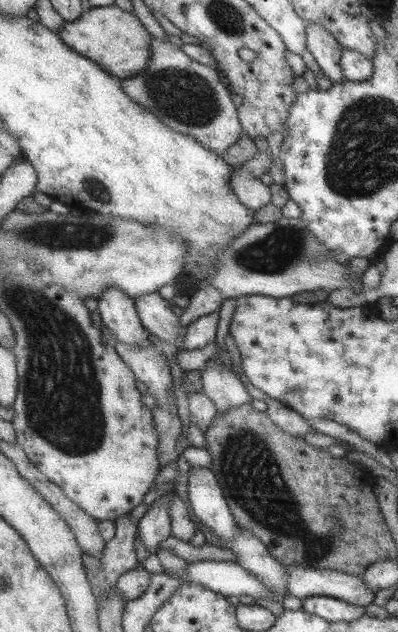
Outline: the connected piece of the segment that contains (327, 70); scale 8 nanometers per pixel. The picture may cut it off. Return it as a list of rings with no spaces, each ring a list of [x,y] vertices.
[[[319,25],[307,26],[307,48],[332,84],[344,80],[340,58],[344,46]]]

